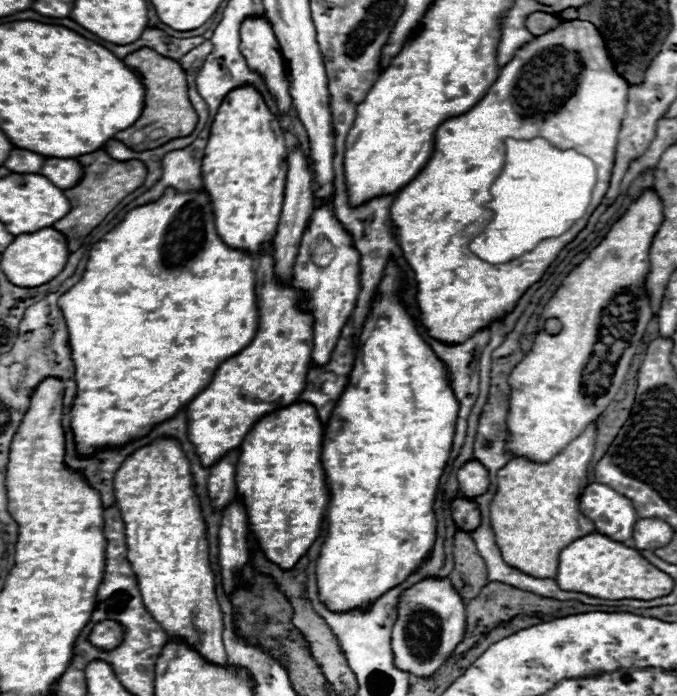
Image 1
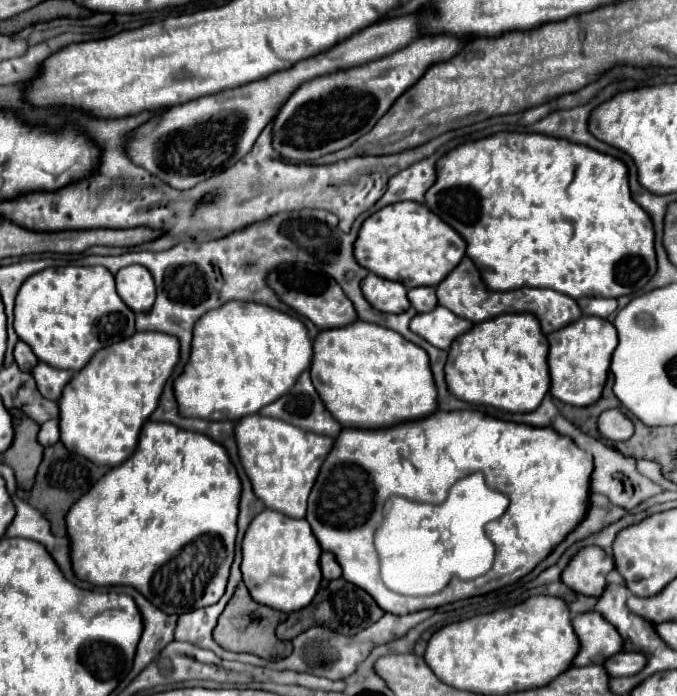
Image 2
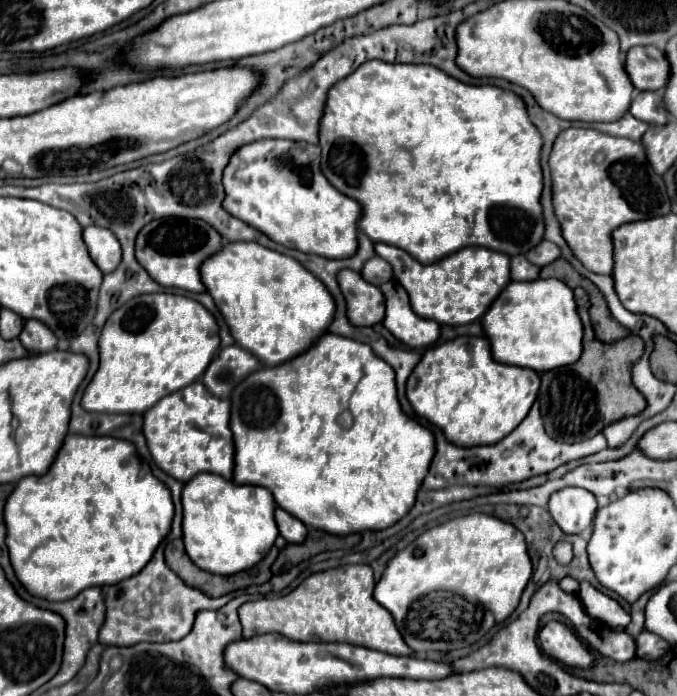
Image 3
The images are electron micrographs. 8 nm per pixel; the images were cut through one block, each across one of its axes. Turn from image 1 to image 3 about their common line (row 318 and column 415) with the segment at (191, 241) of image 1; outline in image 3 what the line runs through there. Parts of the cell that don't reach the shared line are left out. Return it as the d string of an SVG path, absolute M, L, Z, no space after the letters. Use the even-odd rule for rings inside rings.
M368 60L354 74L336 82L328 90L318 138L320 138L320 148L322 148L324 176L336 190L358 200L362 206L362 216L358 220L360 230L372 242L384 242L384 244L402 248L422 264L432 264L466 246L484 246L484 248L504 252L508 256L524 254L524 252L528 252L528 248L536 246L544 236L544 220L542 220L542 206L540 206L542 136L538 134L536 126L532 126L532 122L528 120L526 106L514 92L506 92L496 86L470 86L470 84L464 84L464 82L444 74L442 70L434 70L434 66L426 66L426 64L388 64L382 60Z

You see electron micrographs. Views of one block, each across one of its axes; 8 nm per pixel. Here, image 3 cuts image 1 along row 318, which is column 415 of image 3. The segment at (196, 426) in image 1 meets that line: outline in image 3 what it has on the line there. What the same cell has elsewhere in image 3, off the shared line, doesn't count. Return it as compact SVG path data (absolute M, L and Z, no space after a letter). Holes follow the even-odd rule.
M376 242L374 250L384 258L394 272L394 278L408 290L412 298L412 310L422 318L432 318L438 324L470 324L484 316L492 300L506 288L510 282L510 258L504 252L488 248L462 248L434 264L420 264L408 252Z

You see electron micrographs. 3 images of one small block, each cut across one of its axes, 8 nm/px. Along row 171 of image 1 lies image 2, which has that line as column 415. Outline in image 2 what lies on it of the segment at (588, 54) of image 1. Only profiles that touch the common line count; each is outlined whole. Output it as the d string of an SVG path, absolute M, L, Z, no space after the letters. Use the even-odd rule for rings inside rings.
M456 410L456 412L442 412L416 420L398 424L396 428L386 430L342 430L340 436L334 442L332 452L328 454L326 462L322 464L320 476L312 488L312 494L308 498L308 514L306 520L312 526L312 532L316 540L320 542L322 550L330 550L336 554L336 560L340 562L344 570L344 580L350 584L366 590L372 598L376 598L378 606L384 612L392 614L412 614L416 610L426 608L438 608L456 600L464 600L478 594L488 594L494 590L500 590L504 586L510 586L518 582L522 576L530 574L546 556L564 542L564 538L584 520L586 510L590 506L590 482L592 482L592 470L594 462L592 456L586 454L584 448L576 446L572 438L558 434L554 428L532 428L526 424L514 424L490 418L482 412L474 410ZM472 472L484 472L484 478L488 482L488 488L500 490L510 498L508 510L500 516L500 520L490 522L486 526L488 538L492 538L496 546L496 558L494 566L488 574L476 578L476 580L460 580L452 578L452 582L432 594L432 596L400 596L392 590L388 590L380 578L380 558L374 548L374 534L378 526L382 524L382 512L384 502L390 496L404 496L408 500L416 502L428 502L428 504L440 504L444 502L448 488L472 474Z

